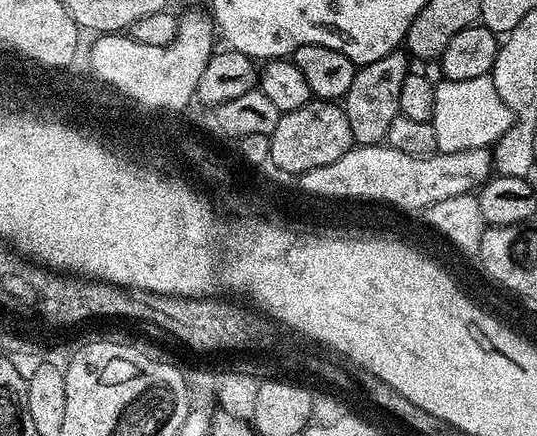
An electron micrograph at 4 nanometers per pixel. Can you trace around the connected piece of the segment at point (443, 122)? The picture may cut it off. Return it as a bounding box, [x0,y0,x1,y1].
[431,76,505,153]

